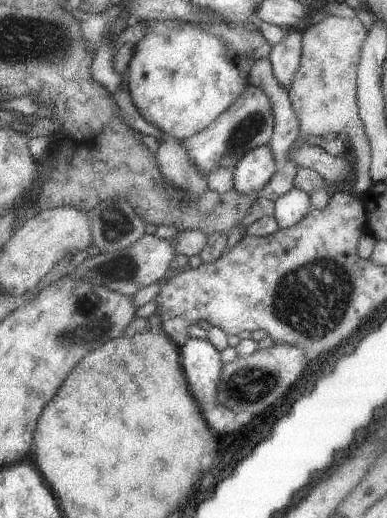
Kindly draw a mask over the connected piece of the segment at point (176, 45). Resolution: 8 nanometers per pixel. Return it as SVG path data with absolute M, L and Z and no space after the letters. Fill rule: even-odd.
M139 20L144 21L144 33L140 39L134 44L133 55L129 61L126 69L127 74L127 87L129 95L132 96L132 103L134 104L137 112L141 117L150 124L153 124L161 134L174 138L175 140L183 140L200 133L206 129L217 117L225 112L248 87L246 77L237 71L236 62L231 61L228 56L228 49L226 44L221 40L220 36L214 36L213 33L206 32L202 26L195 22L181 22L180 20Z

